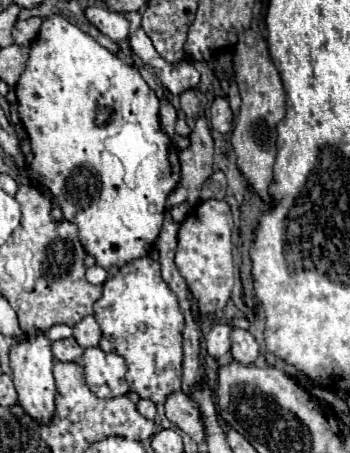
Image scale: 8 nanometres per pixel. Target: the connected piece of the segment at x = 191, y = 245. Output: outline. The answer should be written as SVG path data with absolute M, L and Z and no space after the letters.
M204 200L204 202L200 202L196 208L192 208L192 212L180 224L174 264L176 264L178 272L180 272L180 276L184 276L184 280L188 284L194 300L198 302L198 310L200 310L202 316L220 312L226 306L226 302L230 300L232 286L234 286L234 266L232 266L230 234L232 234L232 214L230 214L230 206L226 204L226 200Z

